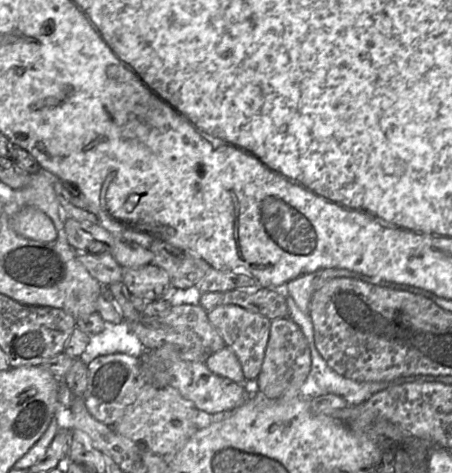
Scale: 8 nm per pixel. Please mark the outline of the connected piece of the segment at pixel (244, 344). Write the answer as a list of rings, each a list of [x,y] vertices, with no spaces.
[[[234,304],[219,305],[207,311],[207,317],[211,325],[222,336],[225,345],[238,358],[246,383],[254,384],[264,360],[265,349],[269,340],[271,320]]]

